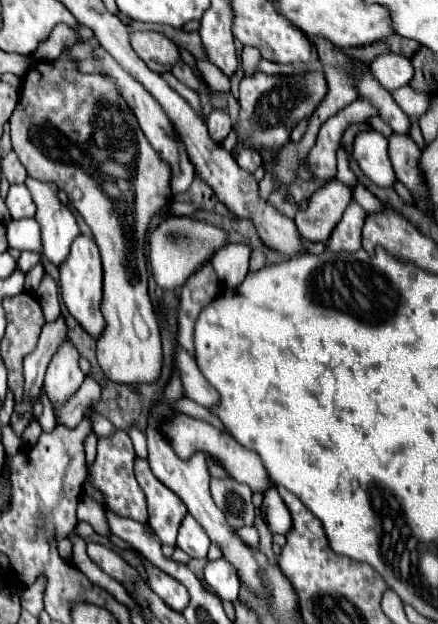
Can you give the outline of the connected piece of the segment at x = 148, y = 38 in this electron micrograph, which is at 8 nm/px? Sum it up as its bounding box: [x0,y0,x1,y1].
[131,31,179,73]

